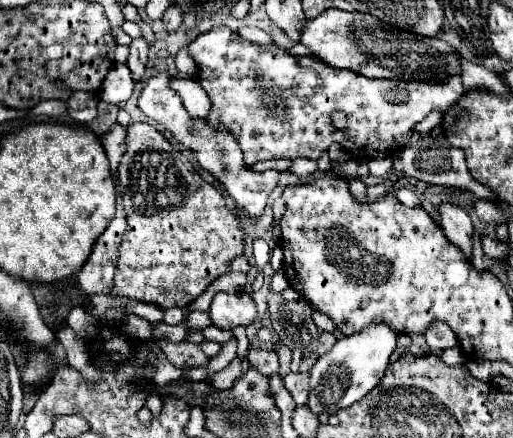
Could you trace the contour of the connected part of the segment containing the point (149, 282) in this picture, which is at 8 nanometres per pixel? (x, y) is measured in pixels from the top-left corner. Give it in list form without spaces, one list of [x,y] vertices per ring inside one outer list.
[[[131,124],[127,128],[127,152],[121,160],[121,166],[119,166],[119,182],[123,186],[123,202],[125,202],[125,214],[127,214],[127,230],[123,234],[123,240],[121,240],[121,246],[119,246],[119,258],[117,258],[117,274],[113,276],[113,288],[111,288],[111,294],[115,296],[133,296],[137,300],[143,300],[143,302],[149,302],[149,304],[155,304],[159,308],[183,308],[183,306],[189,306],[197,296],[201,296],[207,286],[217,280],[219,276],[231,272],[231,262],[233,258],[241,256],[243,254],[243,248],[245,248],[245,232],[243,232],[243,226],[239,224],[239,210],[235,206],[229,206],[229,200],[223,192],[219,192],[213,184],[205,182],[197,170],[193,168],[191,162],[185,160],[185,156],[175,150],[175,146],[153,126],[149,124]]]

